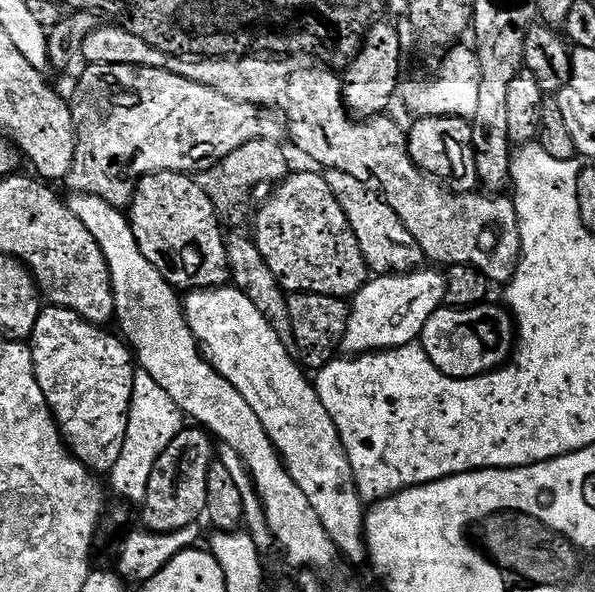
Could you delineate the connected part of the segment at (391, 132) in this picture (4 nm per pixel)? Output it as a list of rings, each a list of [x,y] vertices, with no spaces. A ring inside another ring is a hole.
[[[95,27],[94,31],[88,33],[84,38],[84,46],[82,47],[81,59],[86,64],[99,64],[100,66],[140,66],[141,68],[159,68],[160,70],[168,70],[172,74],[180,74],[184,78],[188,78],[188,82],[200,82],[200,86],[208,86],[212,90],[216,90],[216,94],[224,94],[224,98],[232,98],[236,102],[244,102],[245,104],[256,104],[271,110],[277,109],[281,119],[284,121],[285,131],[288,133],[289,143],[295,144],[302,150],[306,150],[310,157],[316,158],[322,170],[333,170],[335,172],[343,172],[344,174],[352,174],[352,178],[357,178],[359,182],[369,185],[377,185],[380,189],[380,195],[386,201],[388,206],[392,206],[392,210],[396,210],[396,214],[400,218],[400,222],[408,230],[408,234],[412,234],[412,238],[416,238],[416,242],[420,242],[420,250],[424,250],[427,261],[435,260],[438,264],[446,264],[445,266],[453,266],[455,264],[469,264],[471,268],[482,272],[495,285],[505,286],[509,284],[510,279],[514,277],[514,272],[518,268],[518,261],[522,258],[522,247],[520,246],[520,230],[518,229],[518,215],[514,209],[513,199],[506,194],[481,194],[477,191],[473,192],[452,192],[449,188],[443,186],[435,177],[425,173],[416,166],[416,162],[410,156],[410,147],[406,141],[407,133],[394,120],[389,120],[389,115],[374,116],[370,119],[355,118],[347,111],[344,103],[344,80],[337,71],[331,70],[327,65],[319,62],[310,54],[286,54],[279,58],[274,54],[251,54],[249,56],[239,56],[237,58],[191,58],[187,55],[173,56],[167,52],[161,52],[152,47],[148,42],[144,42],[144,38],[140,38],[129,27],[122,28],[102,28]]]

